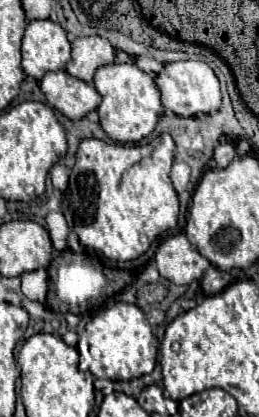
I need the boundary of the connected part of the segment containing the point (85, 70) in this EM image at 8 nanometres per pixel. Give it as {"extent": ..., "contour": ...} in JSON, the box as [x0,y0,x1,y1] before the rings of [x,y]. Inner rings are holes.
{"extent":[66,36,116,84],"contour":[[[102,36],[76,38],[72,42],[72,60],[66,66],[66,72],[92,84],[96,68],[116,60],[116,50],[110,40]]]}

